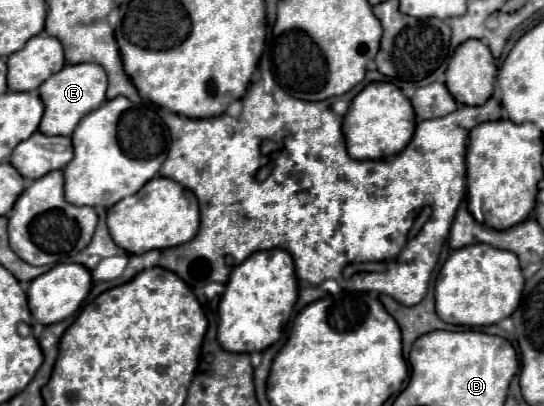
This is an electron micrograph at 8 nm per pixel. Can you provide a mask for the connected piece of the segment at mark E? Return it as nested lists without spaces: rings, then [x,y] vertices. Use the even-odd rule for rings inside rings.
[[[65,64],[63,70],[53,74],[39,86],[39,96],[45,104],[39,132],[49,136],[71,136],[77,122],[103,104],[105,90],[107,74],[99,64]]]

